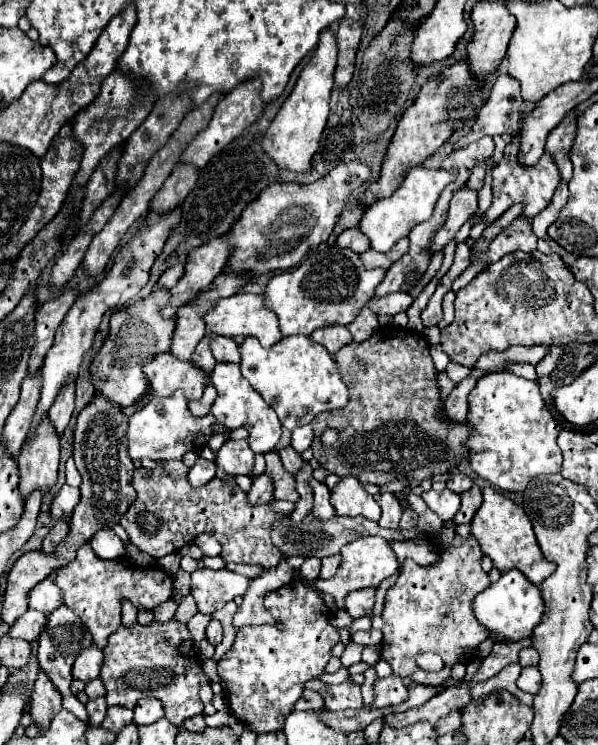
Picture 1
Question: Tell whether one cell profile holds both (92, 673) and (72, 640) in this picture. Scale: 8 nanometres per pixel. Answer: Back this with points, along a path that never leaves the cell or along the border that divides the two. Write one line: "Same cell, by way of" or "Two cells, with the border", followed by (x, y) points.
Two cells, with the border (74, 680), (72, 668), (75, 659), (79, 656), (79, 653), (82, 653), (85, 649), (88, 649), (92, 644), (94, 644)

